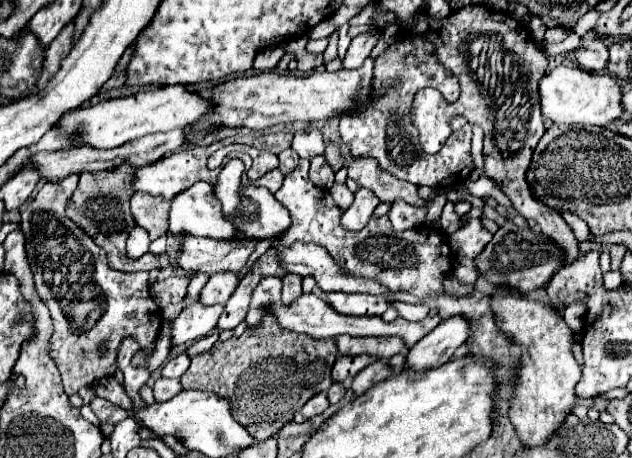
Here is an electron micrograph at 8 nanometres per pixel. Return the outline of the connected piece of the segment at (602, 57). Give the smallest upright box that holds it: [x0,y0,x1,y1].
[575,32,609,72]

